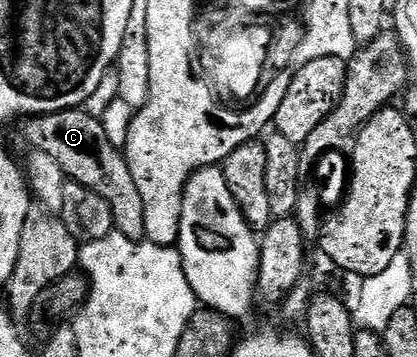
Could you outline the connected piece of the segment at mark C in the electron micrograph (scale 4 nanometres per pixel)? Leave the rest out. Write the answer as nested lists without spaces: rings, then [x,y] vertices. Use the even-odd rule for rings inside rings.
[[[83,108],[60,110],[58,113],[39,114],[28,117],[23,134],[32,149],[46,152],[58,161],[65,176],[91,192],[99,192],[113,209],[116,229],[134,240],[145,233],[145,208],[139,188],[135,188],[135,176],[127,164],[124,153],[109,139],[105,122],[91,116]]]

